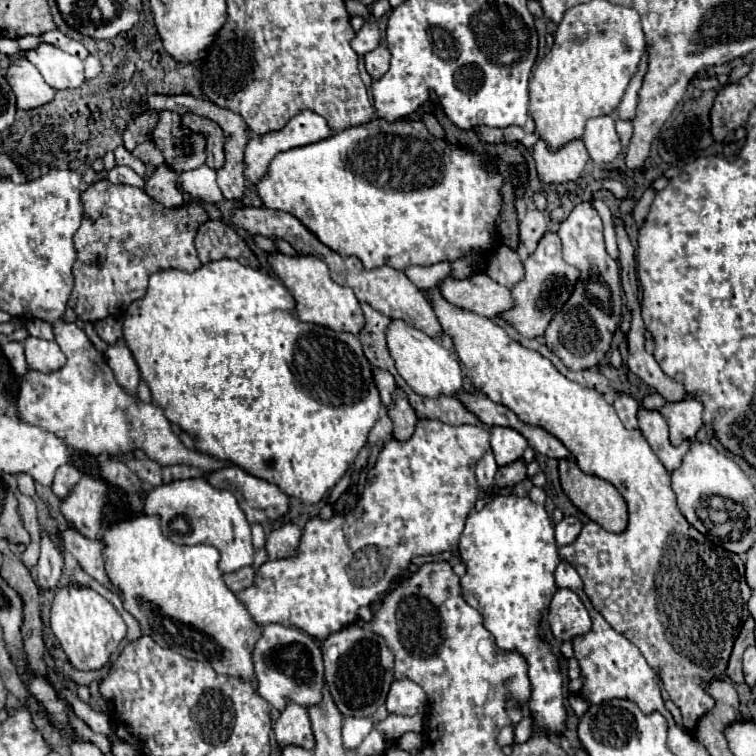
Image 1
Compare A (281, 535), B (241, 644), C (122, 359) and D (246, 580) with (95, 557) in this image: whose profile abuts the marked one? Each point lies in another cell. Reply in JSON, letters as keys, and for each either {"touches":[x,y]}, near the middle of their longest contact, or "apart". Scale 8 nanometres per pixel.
{"A":"apart","B":{"touches":[105,567]},"C":"apart","D":"apart"}

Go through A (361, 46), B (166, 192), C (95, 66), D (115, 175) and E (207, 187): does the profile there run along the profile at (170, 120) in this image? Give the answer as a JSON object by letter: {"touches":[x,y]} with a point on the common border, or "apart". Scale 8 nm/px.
{"A":"apart","B":{"touches":[171,168]},"C":"apart","D":"apart","E":{"touches":[191,169]}}

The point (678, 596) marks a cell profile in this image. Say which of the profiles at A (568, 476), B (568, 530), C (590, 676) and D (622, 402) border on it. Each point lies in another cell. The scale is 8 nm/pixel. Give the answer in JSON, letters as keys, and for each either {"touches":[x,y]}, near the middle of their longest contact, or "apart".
{"A":{"touches":[615,488]},"B":{"touches":[574,540]},"C":{"touches":[609,623]},"D":{"touches":[621,420]}}

